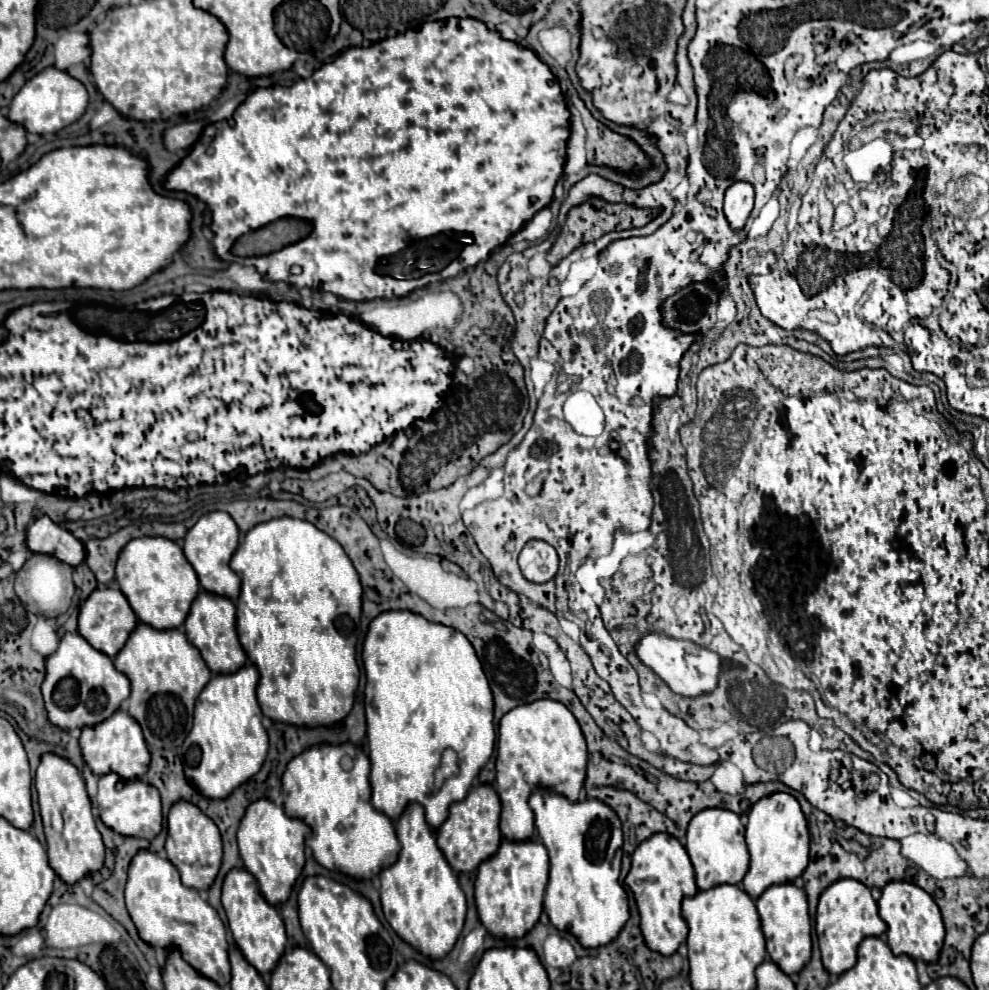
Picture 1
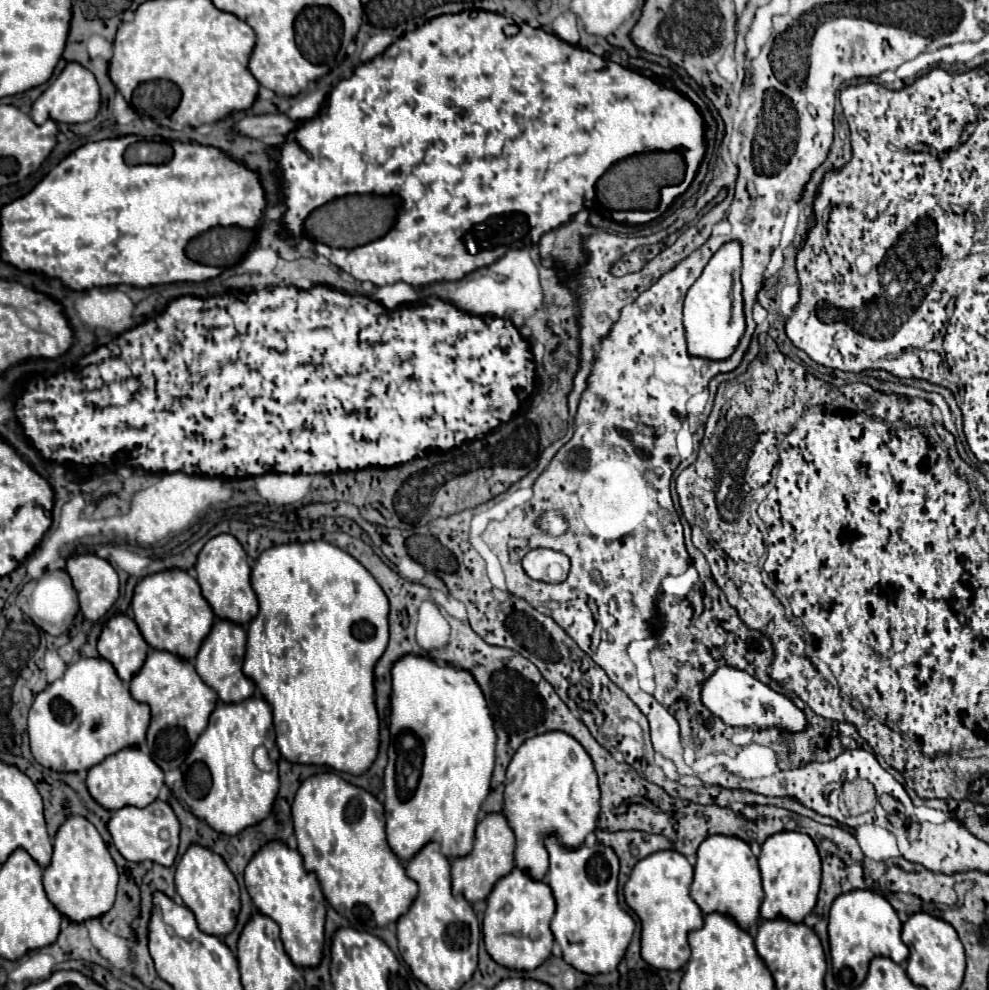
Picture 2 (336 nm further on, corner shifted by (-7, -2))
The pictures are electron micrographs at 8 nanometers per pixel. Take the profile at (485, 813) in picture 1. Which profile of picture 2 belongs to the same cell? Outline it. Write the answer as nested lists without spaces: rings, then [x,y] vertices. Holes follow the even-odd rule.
[[[491,812],[483,820],[479,820],[475,830],[475,844],[471,854],[459,856],[451,862],[451,878],[453,878],[453,894],[461,894],[467,902],[485,900],[493,888],[493,884],[509,874],[515,868],[513,864],[515,852],[515,834],[509,828],[505,816],[501,812]]]

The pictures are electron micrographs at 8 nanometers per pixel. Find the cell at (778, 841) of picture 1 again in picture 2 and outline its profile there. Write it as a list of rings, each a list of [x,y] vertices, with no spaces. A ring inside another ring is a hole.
[[[777,832],[769,836],[761,846],[759,868],[763,878],[765,898],[761,904],[761,918],[773,918],[773,914],[789,914],[789,918],[805,918],[815,902],[821,882],[821,860],[815,842],[801,832]]]

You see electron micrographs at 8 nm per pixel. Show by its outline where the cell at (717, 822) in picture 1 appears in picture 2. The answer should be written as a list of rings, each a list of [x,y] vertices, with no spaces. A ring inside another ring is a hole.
[[[723,834],[707,836],[697,850],[691,898],[699,904],[703,914],[709,912],[729,914],[731,918],[737,918],[737,924],[741,928],[749,930],[749,926],[759,918],[759,906],[763,898],[757,858],[753,856],[749,844],[735,836],[723,836]]]

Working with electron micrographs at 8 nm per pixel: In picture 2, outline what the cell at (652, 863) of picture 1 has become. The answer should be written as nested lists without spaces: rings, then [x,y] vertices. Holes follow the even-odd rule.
[[[659,850],[657,854],[649,854],[649,858],[637,862],[629,876],[629,882],[625,884],[625,902],[629,904],[629,908],[635,910],[641,920],[641,956],[651,966],[657,966],[661,970],[681,970],[689,960],[691,950],[687,944],[687,934],[703,926],[703,912],[689,896],[691,882],[693,866],[687,862],[687,858],[677,850]]]

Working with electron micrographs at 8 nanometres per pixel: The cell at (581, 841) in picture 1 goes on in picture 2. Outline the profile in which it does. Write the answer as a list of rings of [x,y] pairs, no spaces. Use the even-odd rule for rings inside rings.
[[[555,834],[545,836],[545,848],[549,852],[547,884],[553,890],[557,912],[551,920],[551,932],[561,944],[563,958],[573,968],[585,974],[599,974],[613,970],[621,962],[633,930],[633,918],[619,906],[617,898],[617,874],[619,858],[613,848],[597,842],[593,848],[561,846]]]

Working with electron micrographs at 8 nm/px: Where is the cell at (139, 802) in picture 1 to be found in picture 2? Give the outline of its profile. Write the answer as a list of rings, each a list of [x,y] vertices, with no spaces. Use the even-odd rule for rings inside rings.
[[[155,800],[145,808],[123,806],[115,810],[109,820],[109,832],[113,844],[129,862],[151,860],[163,866],[171,866],[175,862],[177,848],[179,848],[179,822],[177,816],[173,814],[173,808],[163,800]]]

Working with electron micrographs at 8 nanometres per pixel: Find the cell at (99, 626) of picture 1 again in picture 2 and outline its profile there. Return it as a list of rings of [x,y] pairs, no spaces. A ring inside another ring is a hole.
[[[117,614],[105,622],[97,640],[97,650],[113,664],[119,678],[129,682],[129,678],[133,678],[133,674],[141,668],[141,662],[149,652],[149,644],[129,616]]]

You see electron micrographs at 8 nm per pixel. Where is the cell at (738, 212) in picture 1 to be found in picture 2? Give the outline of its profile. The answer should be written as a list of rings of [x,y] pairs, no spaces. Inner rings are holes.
[[[729,240],[713,254],[699,280],[689,288],[683,308],[689,354],[721,360],[733,354],[733,350],[737,348],[737,342],[745,330],[739,272],[741,272],[741,244],[737,240]]]

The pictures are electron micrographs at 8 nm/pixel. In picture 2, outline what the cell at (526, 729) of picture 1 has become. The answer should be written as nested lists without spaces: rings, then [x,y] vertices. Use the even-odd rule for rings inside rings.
[[[561,730],[527,738],[513,754],[507,768],[503,814],[517,838],[517,868],[525,870],[531,878],[543,880],[547,872],[547,850],[543,846],[545,834],[557,834],[565,846],[575,848],[597,828],[599,786],[587,750]]]

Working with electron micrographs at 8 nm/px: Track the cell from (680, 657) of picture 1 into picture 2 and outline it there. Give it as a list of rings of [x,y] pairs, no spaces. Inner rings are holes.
[[[719,666],[707,680],[701,682],[701,702],[717,718],[729,726],[743,728],[781,728],[785,732],[805,730],[805,714],[791,702],[789,696],[779,694],[735,666]]]

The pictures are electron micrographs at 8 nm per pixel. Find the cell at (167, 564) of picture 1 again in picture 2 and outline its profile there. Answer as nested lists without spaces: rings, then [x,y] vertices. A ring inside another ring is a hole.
[[[169,568],[139,580],[131,606],[135,612],[135,624],[151,648],[173,650],[173,654],[181,654],[181,658],[189,660],[195,658],[201,638],[209,634],[209,626],[215,620],[215,614],[203,598],[197,580],[181,568]]]

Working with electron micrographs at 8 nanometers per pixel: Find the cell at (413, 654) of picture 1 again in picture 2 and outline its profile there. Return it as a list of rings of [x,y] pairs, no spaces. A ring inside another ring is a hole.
[[[401,656],[391,666],[389,730],[393,742],[383,778],[389,846],[403,860],[425,842],[437,842],[447,858],[469,854],[477,812],[489,794],[497,740],[477,680],[469,670],[439,666],[429,656]]]

